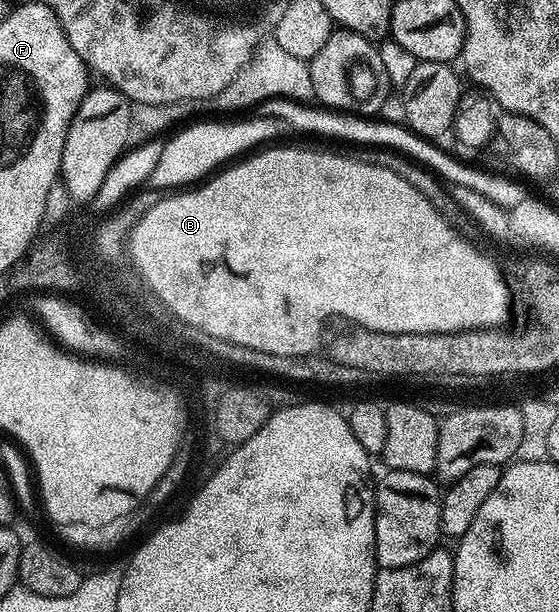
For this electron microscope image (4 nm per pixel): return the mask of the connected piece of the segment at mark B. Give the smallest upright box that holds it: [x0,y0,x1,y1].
[130,146,508,357]

